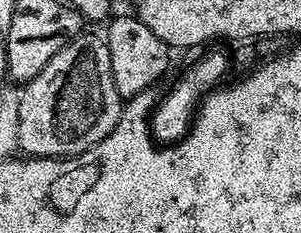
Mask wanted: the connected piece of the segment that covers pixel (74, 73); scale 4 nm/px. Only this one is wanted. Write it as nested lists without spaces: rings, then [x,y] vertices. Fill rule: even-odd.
[[[79,36],[72,39],[48,64],[40,76],[25,83],[20,90],[20,128],[18,141],[23,155],[31,158],[74,158],[83,154],[88,148],[100,144],[120,120],[124,100],[116,92],[116,84],[112,80],[112,60],[101,37],[86,38]]]

